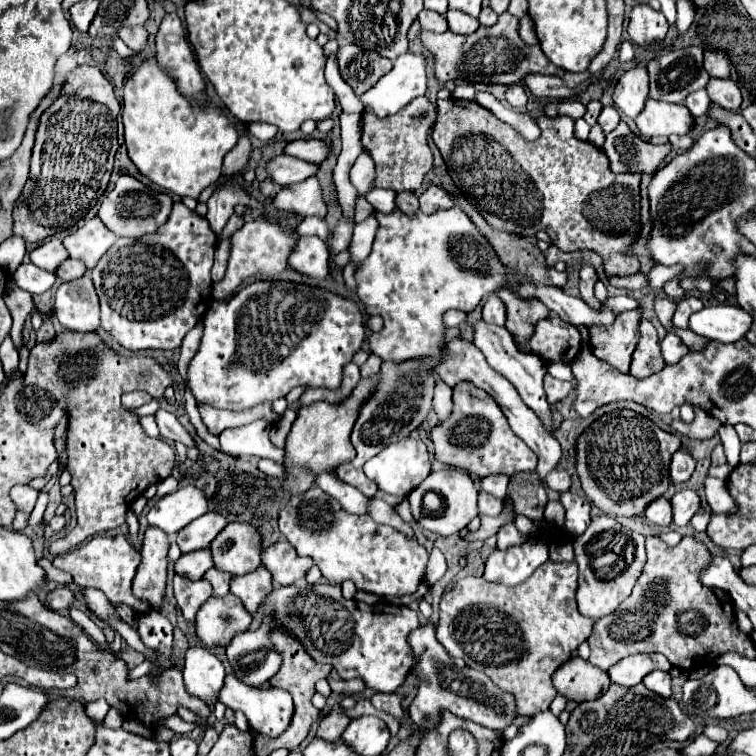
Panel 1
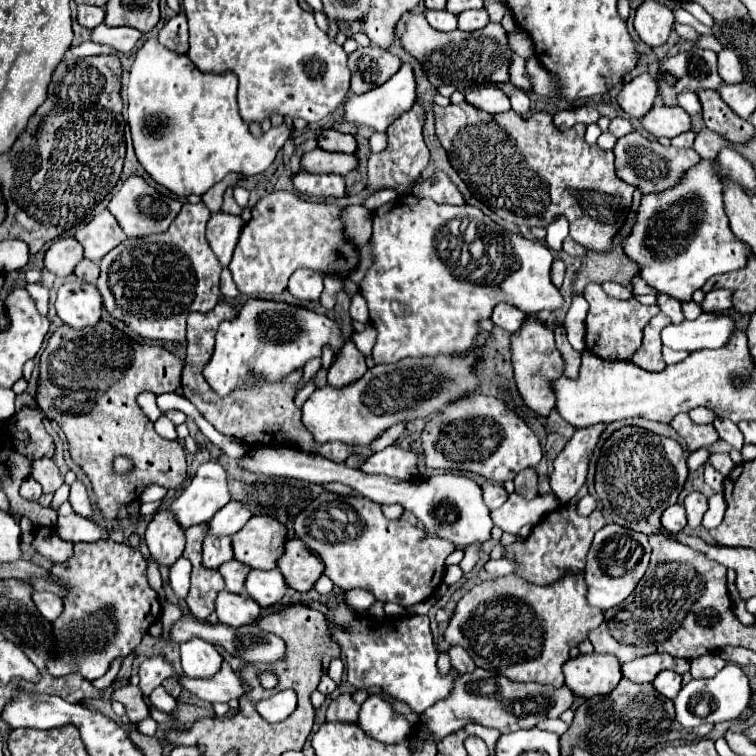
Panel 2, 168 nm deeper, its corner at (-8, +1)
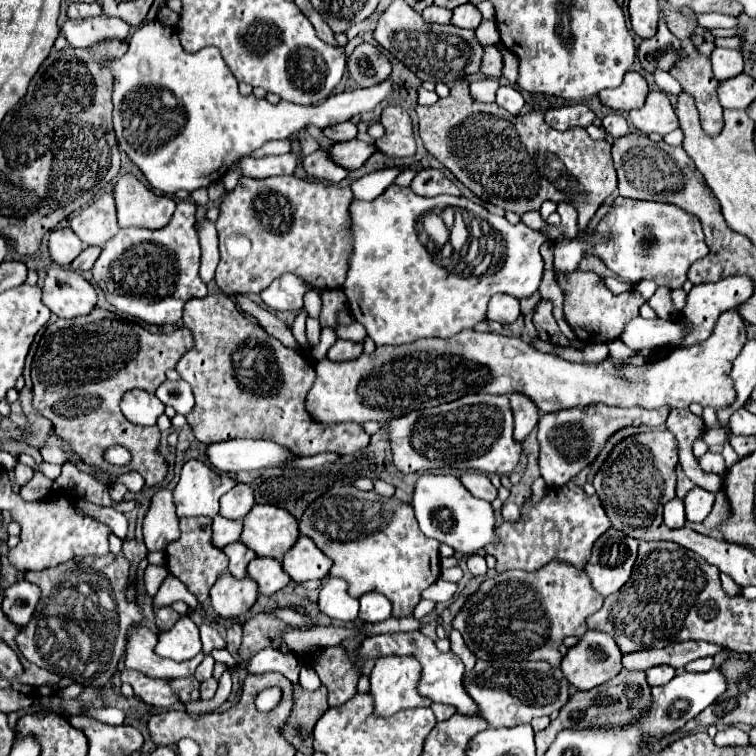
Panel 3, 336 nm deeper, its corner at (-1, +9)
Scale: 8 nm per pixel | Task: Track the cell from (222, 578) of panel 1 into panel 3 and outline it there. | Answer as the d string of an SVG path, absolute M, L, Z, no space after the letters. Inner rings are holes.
M235 542L231 546L225 546L223 554L227 554L227 558L229 558L229 570L227 572L233 578L245 578L247 576L245 568L255 558L255 552L249 550L247 546L243 546L241 542Z

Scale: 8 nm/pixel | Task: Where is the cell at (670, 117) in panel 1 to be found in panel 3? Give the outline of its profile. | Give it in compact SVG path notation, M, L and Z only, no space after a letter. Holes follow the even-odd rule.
M649 92L643 108L631 110L629 118L631 118L633 126L645 134L651 134L651 132L667 134L667 132L673 132L675 128L679 128L677 114L675 114L667 94L663 94L663 92Z

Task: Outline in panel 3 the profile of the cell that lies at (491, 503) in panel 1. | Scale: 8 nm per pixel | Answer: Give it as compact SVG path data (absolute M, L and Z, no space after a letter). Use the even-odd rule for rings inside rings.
M479 472L465 474L461 476L461 482L475 498L483 498L487 502L493 502L497 498L497 488L491 484L491 480L485 474L479 474Z

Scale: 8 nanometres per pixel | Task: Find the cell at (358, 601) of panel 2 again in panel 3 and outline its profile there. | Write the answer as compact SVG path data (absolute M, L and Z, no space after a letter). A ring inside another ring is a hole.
M367 592L359 598L361 610L359 620L363 622L381 622L391 616L391 602L379 592Z

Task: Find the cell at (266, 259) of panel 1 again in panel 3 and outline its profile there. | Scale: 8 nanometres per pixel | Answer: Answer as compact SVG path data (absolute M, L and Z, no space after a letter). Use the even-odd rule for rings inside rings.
M275 176L275 178L241 178L237 188L227 192L221 202L221 214L217 218L219 250L221 262L217 266L215 282L227 294L261 294L277 276L285 272L299 274L313 288L341 288L345 274L349 270L349 258L353 250L351 214L349 206L353 202L353 192L349 186L307 182L295 176Z

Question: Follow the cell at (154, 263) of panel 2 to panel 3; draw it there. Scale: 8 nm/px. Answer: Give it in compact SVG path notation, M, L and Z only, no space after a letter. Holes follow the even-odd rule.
M181 200L165 228L123 228L103 246L91 274L111 306L147 324L165 326L181 320L181 310L187 300L209 294L207 284L199 276L201 250L195 232L195 208L191 200Z

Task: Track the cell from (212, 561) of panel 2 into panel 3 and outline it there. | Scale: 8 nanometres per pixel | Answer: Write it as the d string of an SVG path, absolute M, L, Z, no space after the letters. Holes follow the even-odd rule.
M221 516L213 518L213 536L211 542L215 548L225 548L227 544L233 544L241 536L241 520L227 520Z

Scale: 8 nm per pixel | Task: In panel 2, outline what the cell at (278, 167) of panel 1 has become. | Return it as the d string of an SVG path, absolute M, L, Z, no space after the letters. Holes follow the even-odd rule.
M312 150L304 154L302 168L308 172L318 174L340 174L346 176L348 172L358 168L358 156L356 154L342 154L342 152L326 152L326 150Z

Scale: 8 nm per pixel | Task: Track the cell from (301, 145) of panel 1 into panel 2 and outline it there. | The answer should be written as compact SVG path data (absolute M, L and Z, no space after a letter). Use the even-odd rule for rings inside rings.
M328 128L318 136L318 146L328 152L352 154L352 152L356 152L356 138L352 134L342 134L334 128Z

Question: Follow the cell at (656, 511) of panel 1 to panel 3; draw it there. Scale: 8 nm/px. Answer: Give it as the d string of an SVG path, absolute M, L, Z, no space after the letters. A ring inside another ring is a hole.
M673 498L665 504L665 512L663 512L663 520L669 528L681 528L685 526L685 510L683 510L683 502L679 498Z

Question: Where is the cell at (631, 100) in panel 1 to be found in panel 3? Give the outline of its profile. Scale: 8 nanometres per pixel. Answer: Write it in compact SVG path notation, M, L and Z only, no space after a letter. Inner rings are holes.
M627 72L623 84L617 88L607 88L599 92L601 102L617 112L629 112L633 108L643 106L647 98L647 82L639 72Z

